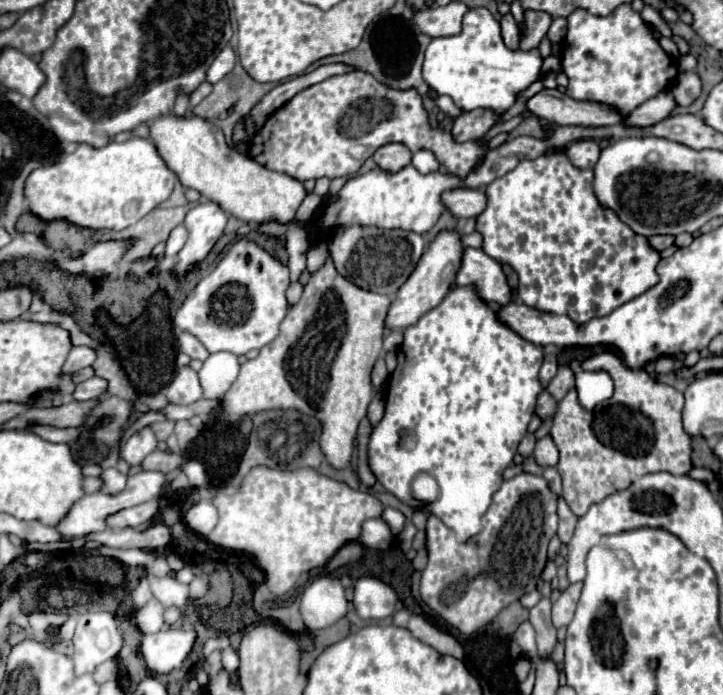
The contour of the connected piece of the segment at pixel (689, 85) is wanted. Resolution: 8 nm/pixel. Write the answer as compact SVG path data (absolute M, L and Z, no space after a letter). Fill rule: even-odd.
M688 71L688 73L680 73L676 77L676 81L672 85L672 95L678 105L688 107L700 95L700 89L702 89L700 77L694 71Z

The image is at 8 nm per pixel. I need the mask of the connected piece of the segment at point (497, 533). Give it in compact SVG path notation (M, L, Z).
M520 473L500 485L482 517L482 531L464 543L436 515L430 515L428 565L420 581L422 601L464 635L488 625L504 607L536 589L548 559L548 543L558 529L556 505L558 497L542 477Z

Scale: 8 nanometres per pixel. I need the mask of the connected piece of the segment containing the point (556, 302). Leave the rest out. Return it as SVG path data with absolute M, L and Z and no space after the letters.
M546 153L546 155L540 155L538 159L532 159L532 161L520 161L516 169L508 171L506 175L494 179L492 183L488 183L484 187L484 193L486 193L486 199L488 199L488 205L486 209L478 215L476 219L476 231L482 235L482 249L494 257L496 261L500 263L508 263L516 273L518 273L518 297L522 299L522 303L526 303L528 307L534 307L542 313L554 313L554 315L568 315L574 323L582 325L594 317L604 317L608 315L610 311L614 311L616 307L624 305L626 301L642 295L644 291L648 291L650 287L654 287L658 283L658 275L656 275L656 265L660 261L660 253L650 247L648 239L644 235L638 235L634 233L626 223L622 223L616 215L616 211L600 205L600 201L596 199L594 191L592 191L592 169L578 169L570 163L570 159L564 155L564 153Z

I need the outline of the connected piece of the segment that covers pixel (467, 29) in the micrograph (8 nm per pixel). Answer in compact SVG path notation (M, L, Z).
M484 7L464 15L462 31L452 37L436 37L424 51L422 77L438 95L448 95L462 111L490 109L498 115L508 111L518 93L542 77L542 55L538 49L508 49L500 35L500 23Z

